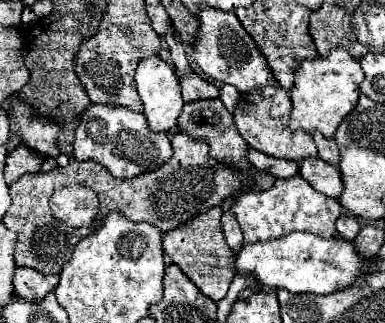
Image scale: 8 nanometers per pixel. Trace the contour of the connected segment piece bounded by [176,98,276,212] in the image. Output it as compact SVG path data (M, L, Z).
M214 98L214 100L198 100L198 102L190 102L190 104L184 104L184 110L178 118L178 132L190 136L190 138L196 138L196 140L204 140L208 146L210 146L210 156L226 166L230 166L232 170L238 170L240 174L246 174L248 176L248 184L244 186L244 190L240 190L238 194L234 194L232 198L226 198L222 202L222 208L224 212L232 208L234 200L242 194L248 194L248 192L264 192L268 190L276 178L272 178L268 172L262 172L262 170L256 170L250 160L248 160L248 142L240 136L240 132L236 130L234 126L234 116L226 110L226 106L222 104L220 98Z

